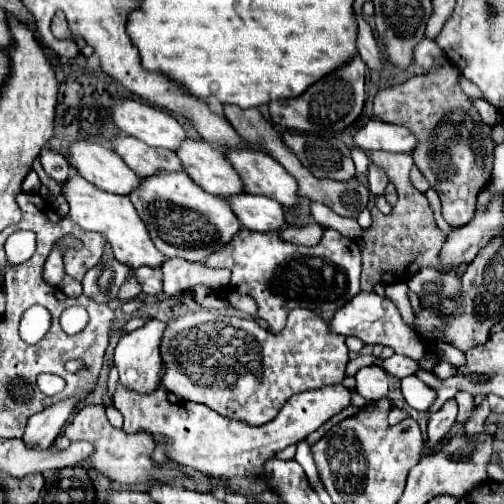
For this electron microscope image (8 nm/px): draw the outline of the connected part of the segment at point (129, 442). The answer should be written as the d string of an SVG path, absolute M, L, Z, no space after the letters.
M87 405L79 409L73 415L73 421L65 427L65 433L55 441L57 449L67 447L73 441L89 441L95 445L95 453L87 459L93 469L109 477L111 481L121 481L121 483L143 483L143 481L159 481L159 483L169 483L169 485L183 485L185 477L175 469L179 467L177 463L169 461L169 465L155 465L151 461L153 453L153 439L147 433L139 435L127 435L121 429L115 429L105 415L105 407L101 405Z

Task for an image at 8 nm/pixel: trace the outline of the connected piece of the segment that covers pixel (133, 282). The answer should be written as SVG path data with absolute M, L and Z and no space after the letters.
M129 277L129 281L121 287L117 301L109 301L109 307L111 307L111 309L117 309L123 301L129 301L129 299L137 297L139 293L141 293L141 285L139 285L139 281L137 281L135 277Z

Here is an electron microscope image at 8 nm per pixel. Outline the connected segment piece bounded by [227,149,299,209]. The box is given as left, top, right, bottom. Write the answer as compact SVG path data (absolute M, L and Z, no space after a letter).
M249 149L227 153L227 157L239 171L247 193L265 195L287 209L295 209L299 205L297 181L273 157Z

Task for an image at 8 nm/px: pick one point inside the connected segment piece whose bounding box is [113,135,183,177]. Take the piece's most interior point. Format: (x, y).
(145, 160)

